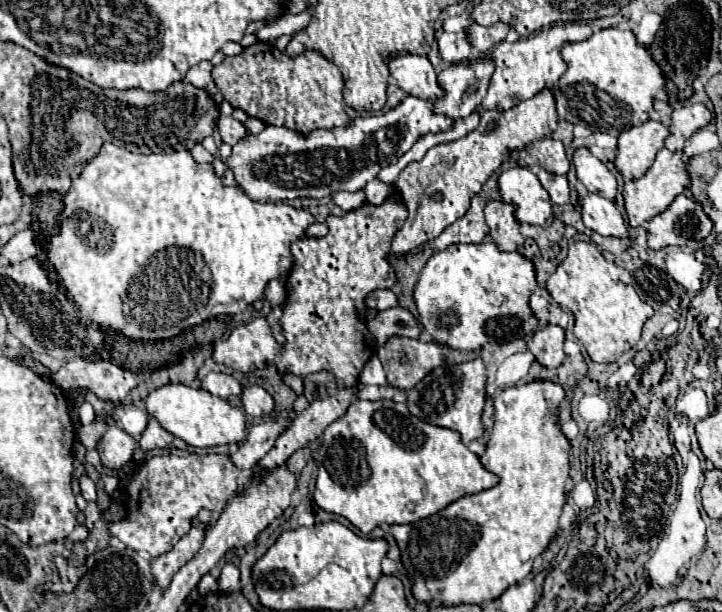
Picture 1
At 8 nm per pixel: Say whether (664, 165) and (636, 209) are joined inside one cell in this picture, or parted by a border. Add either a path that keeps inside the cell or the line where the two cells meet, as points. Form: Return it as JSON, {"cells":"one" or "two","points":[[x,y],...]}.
{"cells":"one","points":[[658,192]]}

